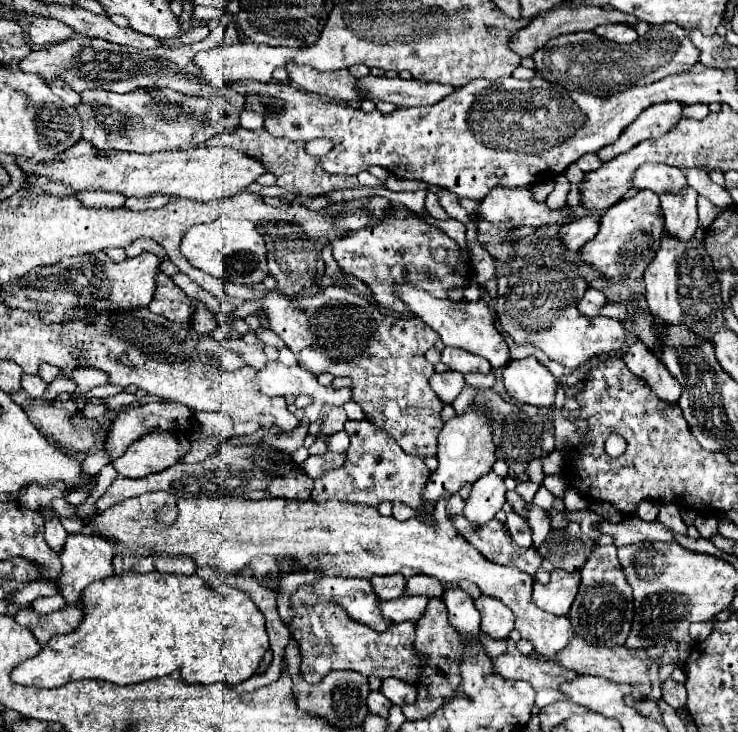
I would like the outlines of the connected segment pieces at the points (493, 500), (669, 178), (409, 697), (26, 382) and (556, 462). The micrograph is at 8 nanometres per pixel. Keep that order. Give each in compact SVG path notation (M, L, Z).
M494 472L486 474L472 484L472 494L464 506L464 518L468 518L476 528L484 526L484 522L490 522L494 514L502 510L502 504L506 502L504 494L504 480Z
M648 162L648 164L640 166L634 174L634 188L638 188L638 190L646 188L656 194L664 194L664 192L678 194L684 186L688 186L688 182L686 182L686 176L682 174L682 170L668 166L668 164Z
M398 678L382 680L382 690L380 692L388 700L392 700L392 704L396 704L396 706L406 706L406 704L416 702L416 686L406 684L404 680L398 680Z
M22 374L20 384L22 384L22 390L28 392L28 396L32 396L32 398L42 398L42 394L44 394L44 390L48 386L38 376L28 376L28 374Z
M558 450L550 452L548 456L542 456L542 472L546 476L550 474L558 474L562 470L562 454Z

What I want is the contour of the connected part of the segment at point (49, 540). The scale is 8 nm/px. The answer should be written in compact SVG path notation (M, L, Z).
M52 518L52 520L46 522L46 532L44 532L44 536L46 536L46 544L48 544L56 554L60 554L60 550L64 548L64 542L66 542L68 532L62 528L62 524L60 524L58 518Z

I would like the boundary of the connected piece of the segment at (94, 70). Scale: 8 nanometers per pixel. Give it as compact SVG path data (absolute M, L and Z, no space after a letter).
M220 24L212 28L210 34L200 42L194 42L190 46L180 46L180 48L162 46L156 50L136 50L136 48L112 44L100 38L74 34L66 42L52 44L42 50L40 48L32 50L32 54L20 60L20 70L28 74L40 74L48 82L48 86L54 82L54 78L60 78L78 94L84 90L96 90L96 88L112 90L112 92L130 92L140 86L148 86L156 82L156 84L166 84L168 88L174 88L188 96L208 96L208 94L214 94L216 88L200 82L200 76L196 74L196 66L192 64L192 58L200 50L217 46L224 37L225 29L226 27Z

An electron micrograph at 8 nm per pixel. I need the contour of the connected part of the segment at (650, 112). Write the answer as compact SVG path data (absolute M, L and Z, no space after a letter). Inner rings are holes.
M680 102L650 106L648 110L644 110L644 114L640 114L640 118L636 118L636 122L632 122L632 126L628 126L628 130L624 130L624 134L620 134L620 138L612 146L600 150L598 156L602 158L602 162L608 162L618 154L628 152L642 140L664 136L682 120L682 108L684 106L680 106Z

